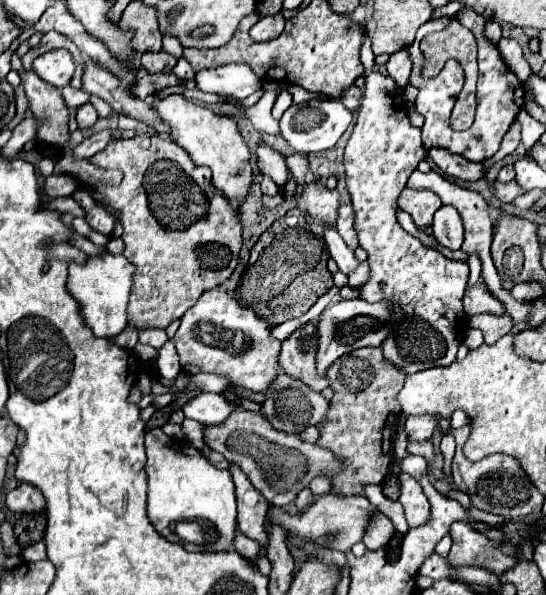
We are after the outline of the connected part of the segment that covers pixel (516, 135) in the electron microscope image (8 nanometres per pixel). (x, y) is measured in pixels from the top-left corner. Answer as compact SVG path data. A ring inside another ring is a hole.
M513 122L511 124L511 128L507 130L507 134L503 136L503 140L501 140L501 150L497 150L495 152L495 156L491 156L491 158L487 158L487 160L483 160L483 164L485 164L485 170L489 170L495 162L499 162L499 160L503 160L507 154L511 154L515 148L517 148L517 144L521 142L521 126L517 124L517 122Z

